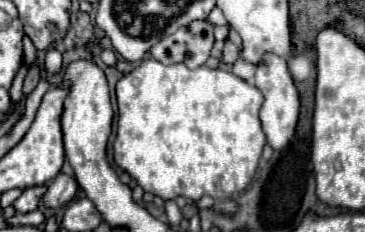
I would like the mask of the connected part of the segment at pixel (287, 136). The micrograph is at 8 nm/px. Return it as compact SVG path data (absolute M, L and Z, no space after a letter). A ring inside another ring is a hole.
M264 53L262 61L258 63L258 73L254 75L254 85L264 95L264 103L260 109L260 121L268 137L268 143L272 145L272 149L284 149L294 137L300 110L299 94L292 75L288 71L286 59L276 53Z

